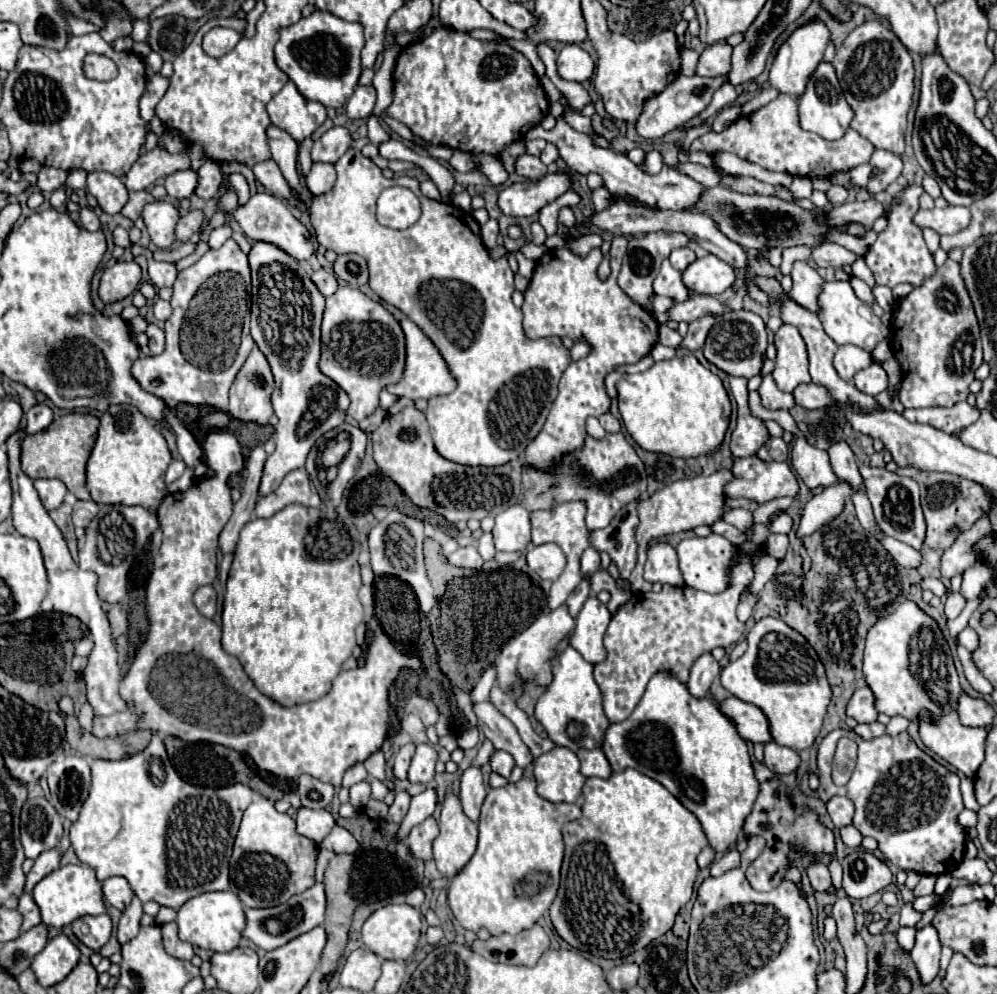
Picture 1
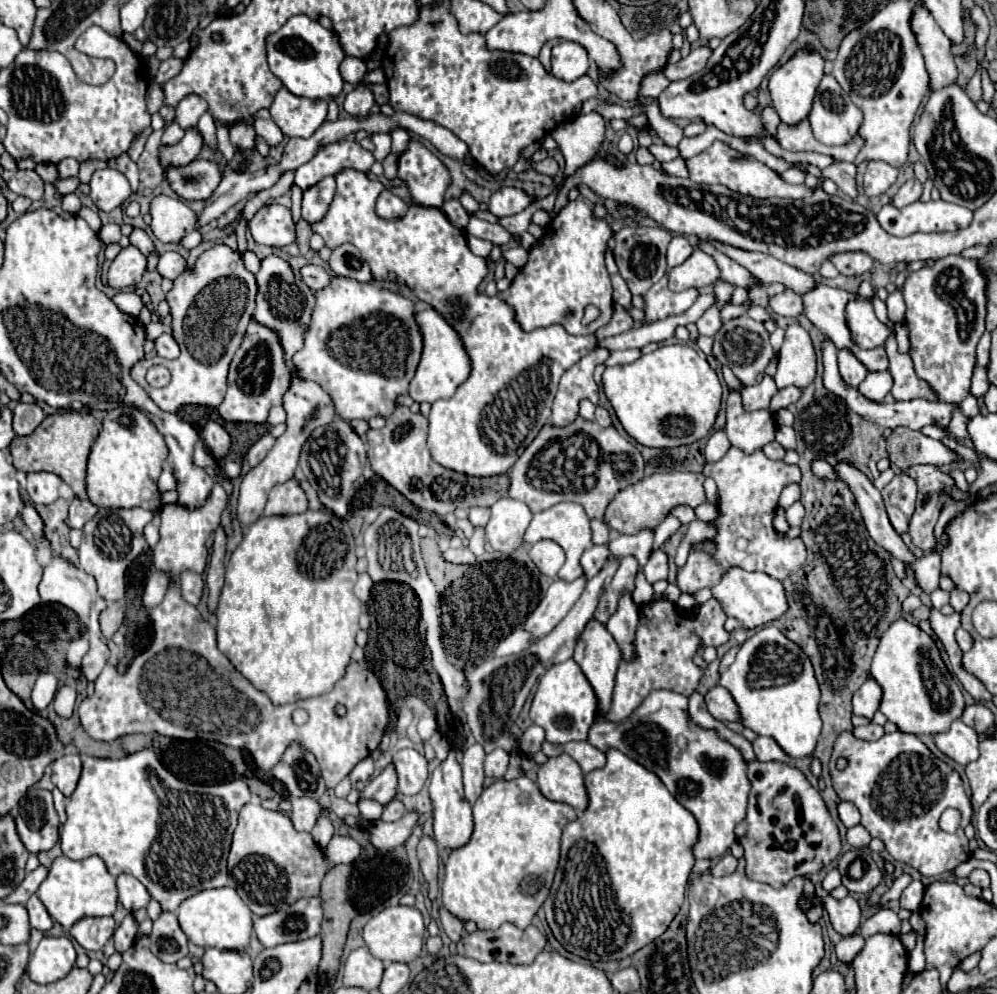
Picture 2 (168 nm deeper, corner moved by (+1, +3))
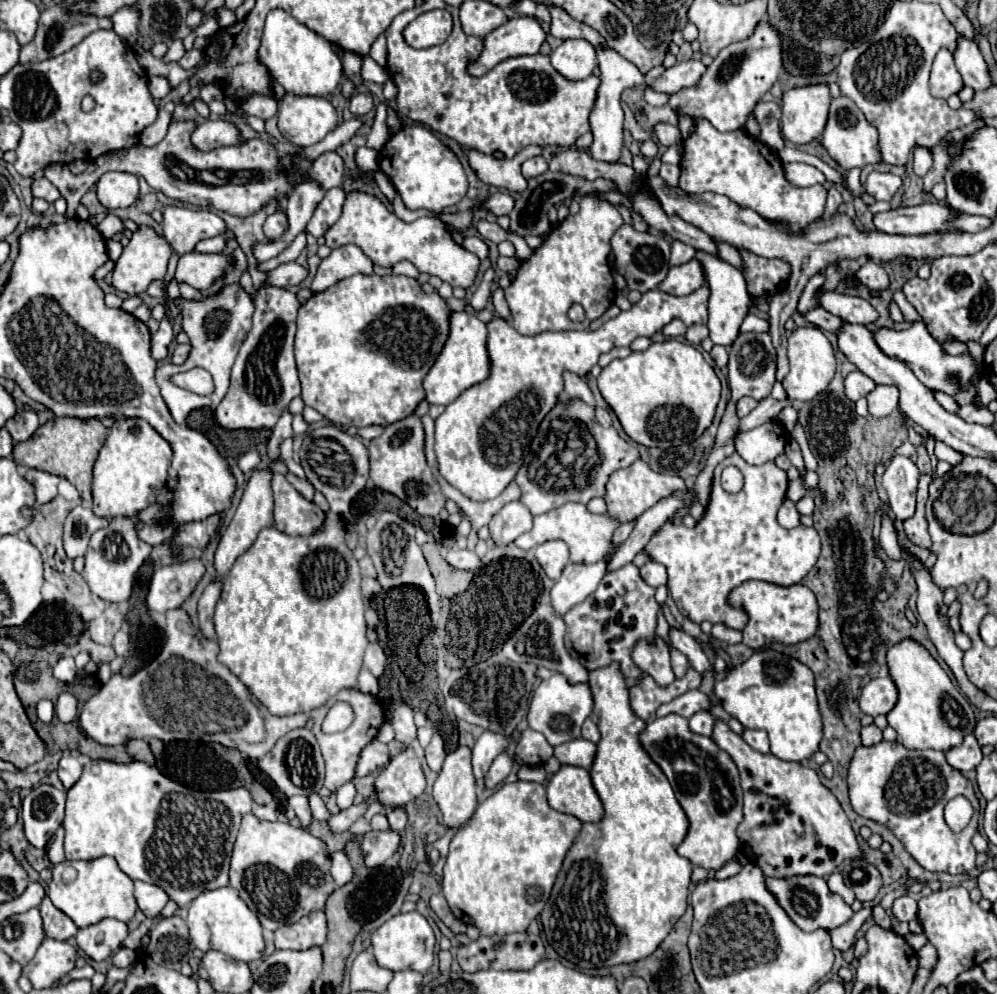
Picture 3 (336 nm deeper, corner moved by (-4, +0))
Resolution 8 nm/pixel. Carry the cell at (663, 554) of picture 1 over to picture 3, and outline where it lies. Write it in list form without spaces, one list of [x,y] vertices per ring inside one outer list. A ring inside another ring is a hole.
[[[648,562],[648,564],[644,564],[642,568],[640,568],[640,574],[642,574],[642,578],[644,578],[644,582],[646,584],[650,584],[652,588],[656,588],[656,586],[660,586],[660,584],[666,584],[666,568],[662,566],[662,564],[658,564],[658,562]]]

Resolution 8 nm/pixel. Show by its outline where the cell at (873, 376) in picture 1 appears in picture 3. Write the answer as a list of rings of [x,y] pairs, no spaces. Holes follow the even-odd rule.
[[[876,386],[868,396],[868,410],[874,418],[888,416],[894,408],[898,408],[898,388],[896,386]]]

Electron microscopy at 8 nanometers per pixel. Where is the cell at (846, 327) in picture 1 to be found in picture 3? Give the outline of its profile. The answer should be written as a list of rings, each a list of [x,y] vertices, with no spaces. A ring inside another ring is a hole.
[[[914,322],[910,328],[904,328],[904,330],[878,328],[878,330],[874,330],[874,340],[886,356],[908,364],[908,368],[916,374],[916,378],[930,390],[942,390],[942,392],[954,396],[958,390],[966,388],[968,382],[972,382],[972,380],[976,382],[980,378],[980,374],[978,374],[980,364],[972,360],[970,352],[966,352],[962,356],[944,354],[942,346],[928,334],[928,330],[922,322]]]

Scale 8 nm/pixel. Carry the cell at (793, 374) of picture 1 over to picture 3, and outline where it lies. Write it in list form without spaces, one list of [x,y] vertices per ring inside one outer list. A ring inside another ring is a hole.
[[[816,326],[796,328],[788,338],[788,358],[790,358],[790,372],[786,374],[782,384],[790,400],[812,400],[816,394],[828,388],[836,370],[836,360],[834,350],[820,328]]]

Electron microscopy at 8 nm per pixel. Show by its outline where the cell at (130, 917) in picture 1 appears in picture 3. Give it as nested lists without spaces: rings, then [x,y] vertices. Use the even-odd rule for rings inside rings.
[[[122,946],[122,948],[114,954],[114,966],[118,966],[118,968],[128,968],[134,960],[136,960],[136,950],[130,950],[130,948],[126,948],[126,946]]]

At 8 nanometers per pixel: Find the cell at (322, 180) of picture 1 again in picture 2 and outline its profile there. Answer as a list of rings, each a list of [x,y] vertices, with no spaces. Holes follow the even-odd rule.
[[[325,177],[323,181],[319,181],[319,185],[307,189],[303,193],[303,219],[309,225],[321,221],[329,211],[333,195],[335,195],[335,177]]]

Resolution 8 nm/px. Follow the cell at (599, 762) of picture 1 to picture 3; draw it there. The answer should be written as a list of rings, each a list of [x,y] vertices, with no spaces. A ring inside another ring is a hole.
[[[570,740],[566,744],[560,744],[554,748],[554,756],[562,762],[562,764],[572,764],[572,766],[580,766],[590,770],[594,764],[594,756],[596,756],[596,744],[590,740]]]

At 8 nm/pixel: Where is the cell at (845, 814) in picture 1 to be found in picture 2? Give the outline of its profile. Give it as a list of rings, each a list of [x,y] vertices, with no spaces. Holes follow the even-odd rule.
[[[841,801],[839,803],[839,817],[841,817],[841,821],[843,821],[843,825],[849,829],[849,827],[855,827],[855,825],[859,825],[859,821],[861,821],[861,815],[859,815],[859,811],[857,811],[857,807],[853,805],[853,803],[847,803],[847,801]]]

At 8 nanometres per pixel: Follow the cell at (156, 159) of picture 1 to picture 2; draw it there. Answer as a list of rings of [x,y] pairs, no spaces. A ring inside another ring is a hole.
[[[185,129],[183,139],[177,145],[161,145],[161,165],[187,165],[203,149],[203,135],[199,129]]]

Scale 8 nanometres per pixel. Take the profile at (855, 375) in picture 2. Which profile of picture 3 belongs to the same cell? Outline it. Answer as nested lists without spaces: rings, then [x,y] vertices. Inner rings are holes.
[[[854,370],[854,372],[850,372],[850,374],[846,376],[844,386],[846,386],[846,396],[856,402],[858,398],[866,396],[868,392],[872,392],[876,384],[874,384],[866,374],[862,374],[860,370]]]

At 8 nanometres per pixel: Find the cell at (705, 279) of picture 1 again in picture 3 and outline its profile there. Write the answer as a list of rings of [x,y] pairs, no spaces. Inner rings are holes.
[[[690,260],[688,264],[672,266],[666,280],[660,284],[660,290],[672,296],[688,296],[698,290],[706,282],[704,268],[700,268],[700,260]]]

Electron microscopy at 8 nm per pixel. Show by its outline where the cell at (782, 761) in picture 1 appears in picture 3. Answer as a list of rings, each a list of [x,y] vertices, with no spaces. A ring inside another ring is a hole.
[[[744,730],[742,734],[744,742],[750,744],[754,750],[768,754],[770,752],[770,742],[768,742],[768,734],[764,730]]]

